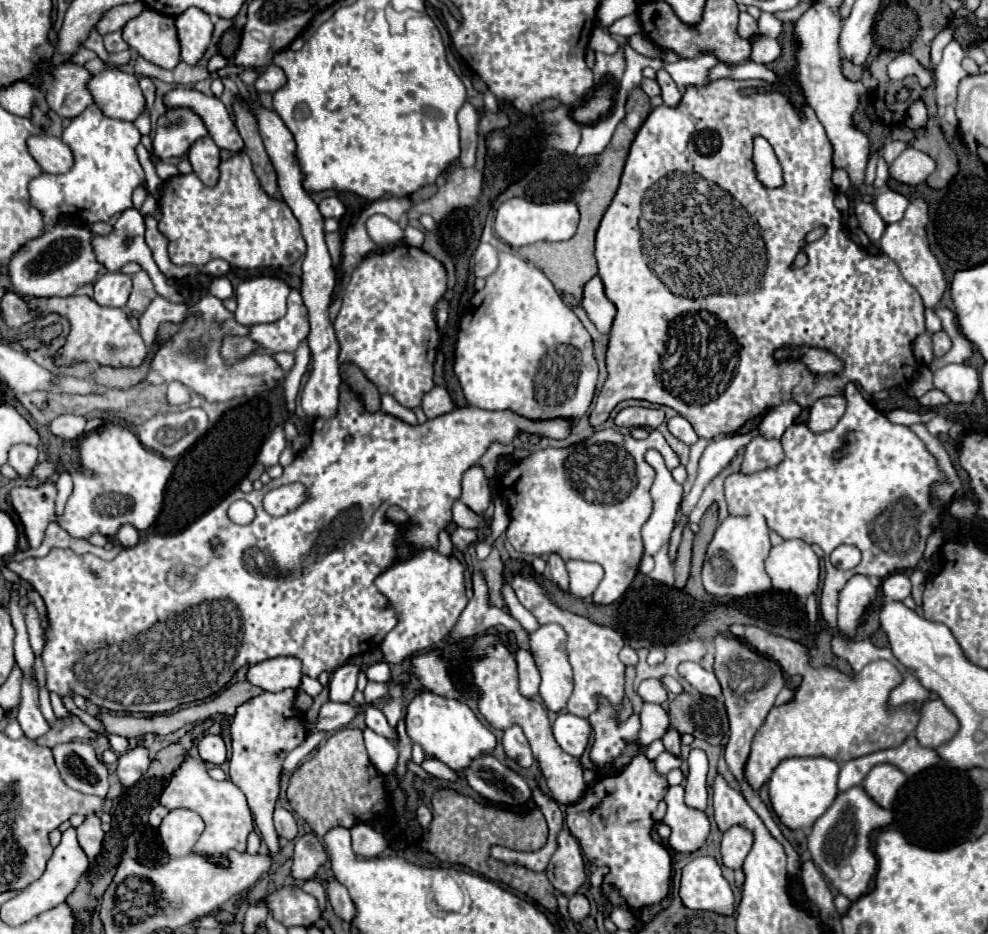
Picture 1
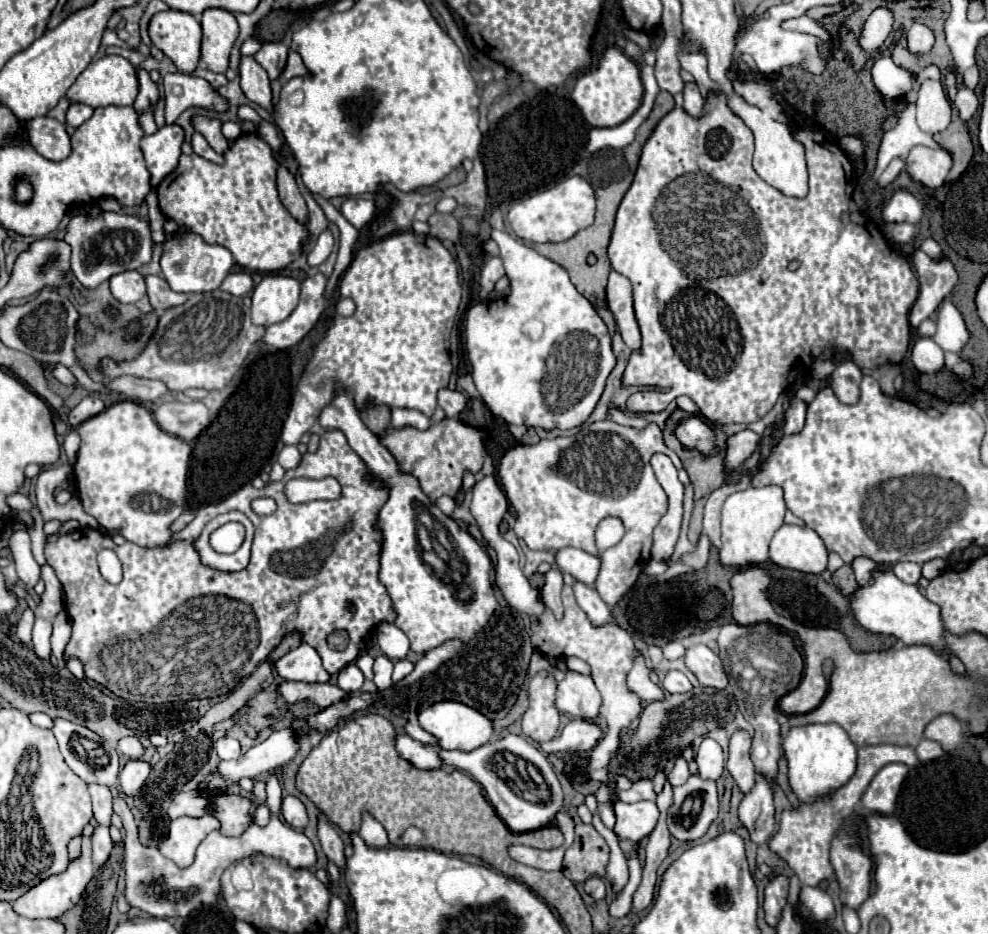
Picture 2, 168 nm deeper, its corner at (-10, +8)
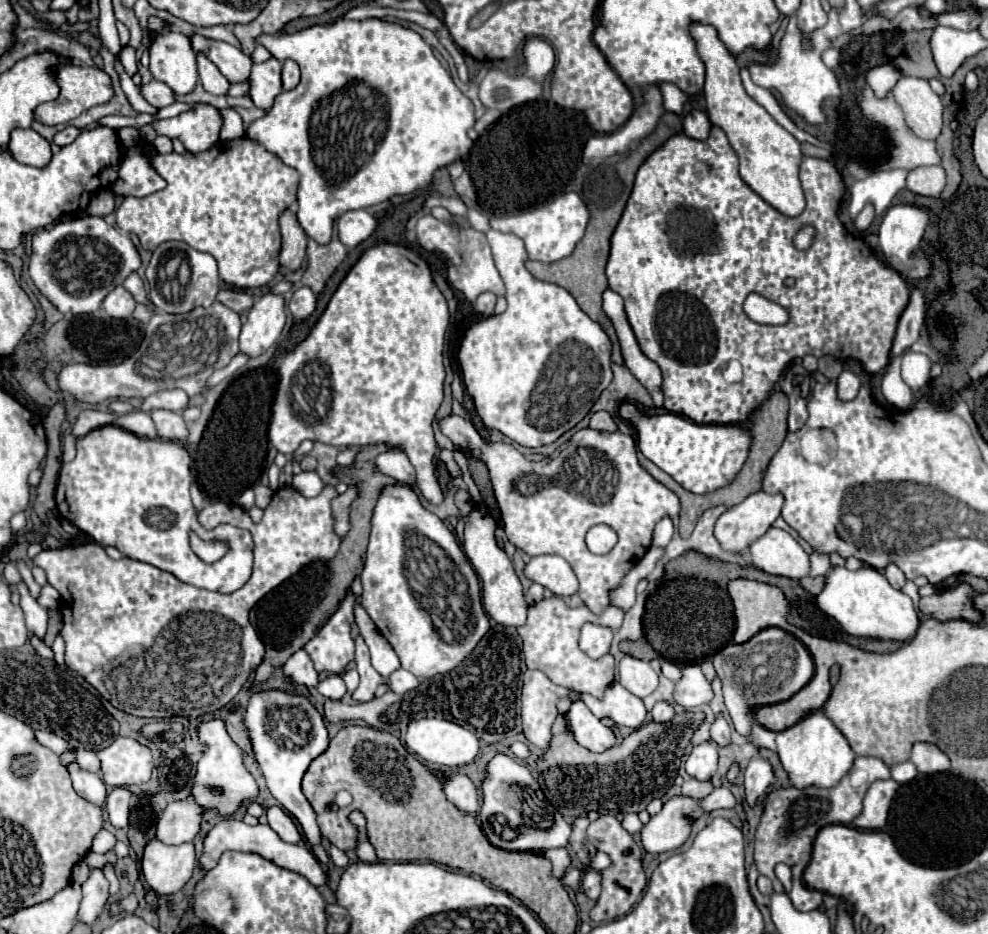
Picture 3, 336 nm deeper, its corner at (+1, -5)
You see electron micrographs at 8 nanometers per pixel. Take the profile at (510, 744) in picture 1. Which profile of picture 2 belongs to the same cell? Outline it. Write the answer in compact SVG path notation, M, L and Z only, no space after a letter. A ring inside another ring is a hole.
M551 670L537 672L529 684L529 708L523 714L523 734L535 742L551 740L559 730L559 710L555 706L557 680Z

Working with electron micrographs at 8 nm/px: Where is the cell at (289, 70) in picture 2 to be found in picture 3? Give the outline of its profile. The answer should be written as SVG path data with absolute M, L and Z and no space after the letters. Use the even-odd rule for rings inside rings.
M288 59L288 61L282 65L282 89L284 89L284 91L294 89L294 87L298 85L298 81L300 81L300 69L298 69L298 65L296 65L294 61Z

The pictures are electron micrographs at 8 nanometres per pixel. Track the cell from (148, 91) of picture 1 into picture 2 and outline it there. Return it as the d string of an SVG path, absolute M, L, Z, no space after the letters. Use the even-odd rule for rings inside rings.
M139 68L139 84L141 84L141 90L139 90L139 96L137 96L133 108L135 108L137 112L155 108L157 98L159 98L159 88L157 88L157 84L149 78L149 72L143 70L143 68Z

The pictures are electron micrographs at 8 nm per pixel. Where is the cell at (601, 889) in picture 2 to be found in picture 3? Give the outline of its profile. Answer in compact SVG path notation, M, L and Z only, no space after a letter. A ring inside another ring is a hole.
M586 871L584 879L582 879L582 889L584 889L586 897L596 901L600 895L600 875L596 871Z

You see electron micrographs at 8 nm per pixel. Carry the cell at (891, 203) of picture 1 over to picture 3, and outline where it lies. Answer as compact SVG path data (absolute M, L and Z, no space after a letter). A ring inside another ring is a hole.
M892 205L886 211L882 225L880 225L880 231L878 231L878 245L884 253L884 257L888 259L888 263L892 265L892 269L896 269L900 275L906 275L912 279L922 279L930 273L930 259L924 257L924 253L922 253L922 261L912 261L912 255L920 249L926 225L928 225L928 213L920 207Z

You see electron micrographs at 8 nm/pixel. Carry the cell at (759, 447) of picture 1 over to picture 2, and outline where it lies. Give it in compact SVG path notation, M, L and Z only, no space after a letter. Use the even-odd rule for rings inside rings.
M793 398L791 406L785 410L785 434L795 434L803 428L805 424L805 402L801 398Z

